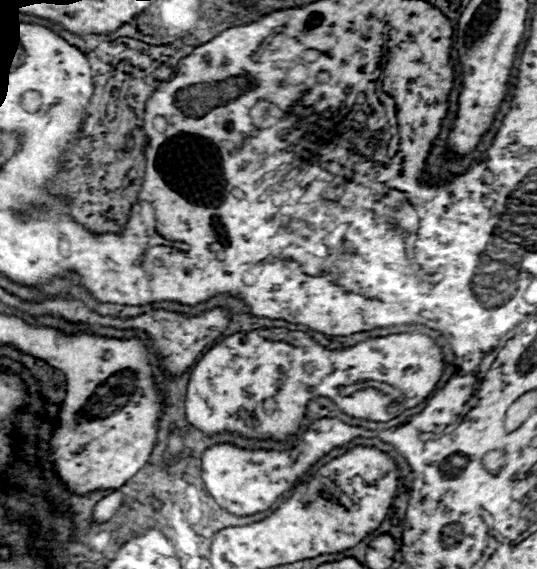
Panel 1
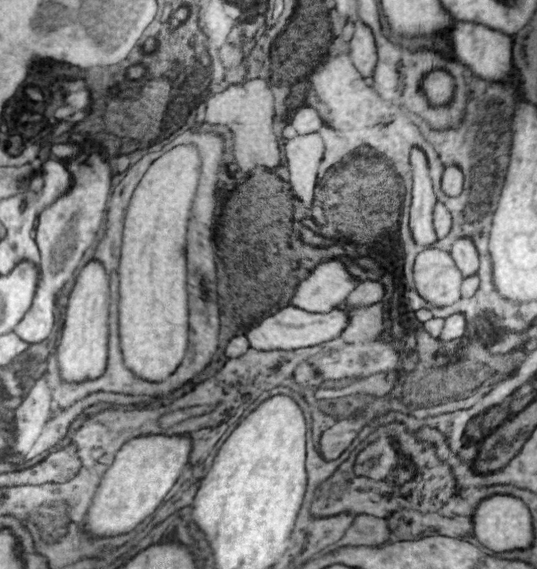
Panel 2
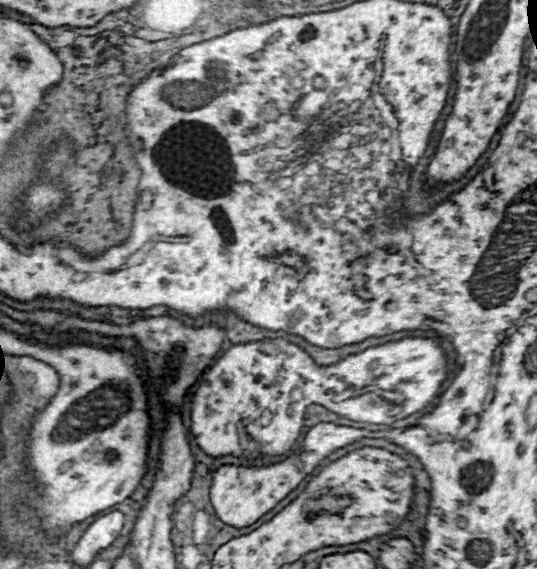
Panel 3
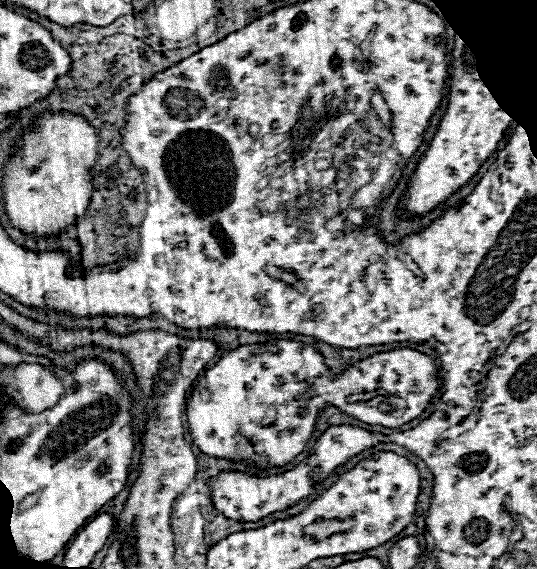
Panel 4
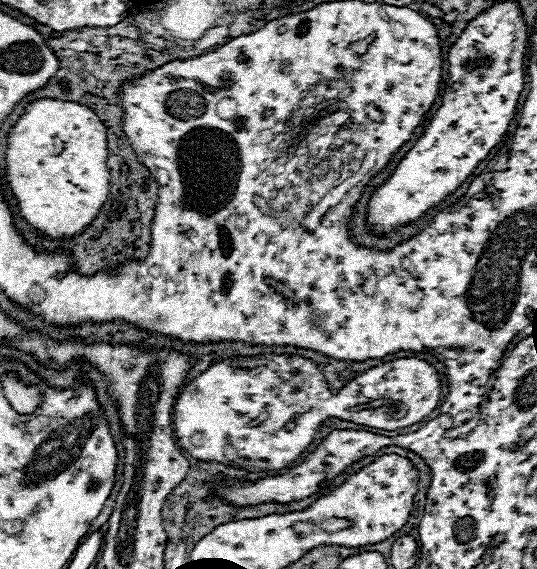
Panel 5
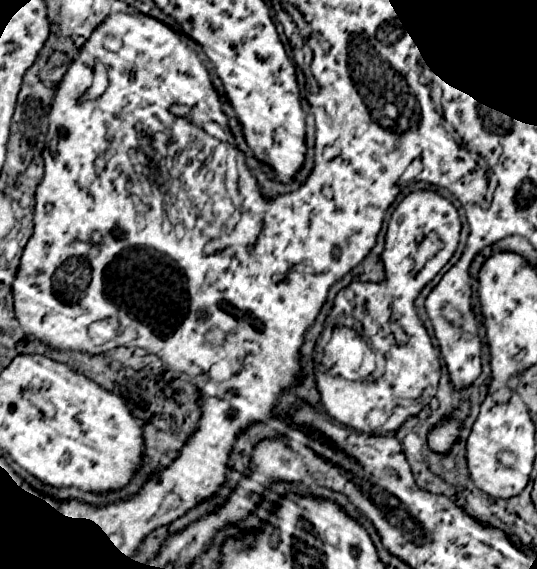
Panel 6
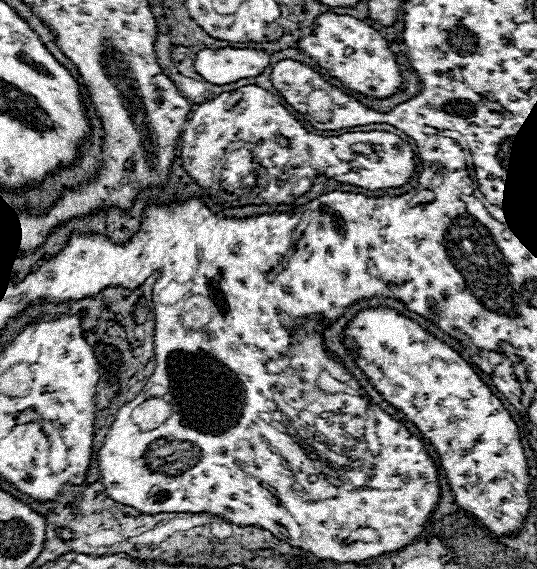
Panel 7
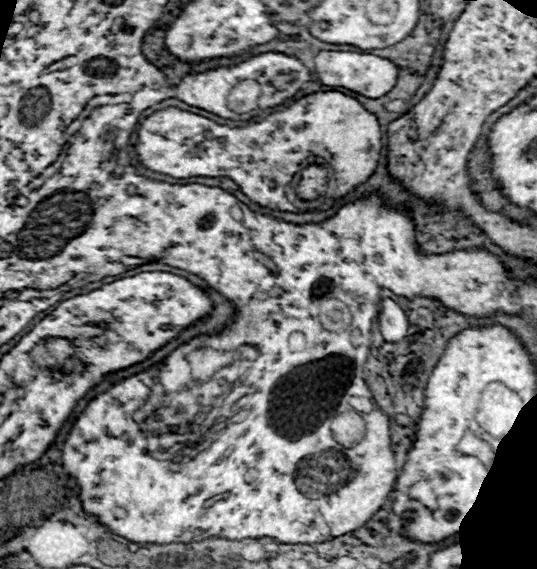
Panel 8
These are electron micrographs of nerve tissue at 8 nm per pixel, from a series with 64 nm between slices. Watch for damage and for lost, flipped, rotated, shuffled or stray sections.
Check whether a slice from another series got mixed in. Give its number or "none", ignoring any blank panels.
2

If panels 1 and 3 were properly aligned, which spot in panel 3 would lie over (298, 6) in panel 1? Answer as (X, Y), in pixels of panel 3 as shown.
(297, 13)

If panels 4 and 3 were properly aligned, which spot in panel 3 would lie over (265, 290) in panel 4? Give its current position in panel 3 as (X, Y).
(263, 287)

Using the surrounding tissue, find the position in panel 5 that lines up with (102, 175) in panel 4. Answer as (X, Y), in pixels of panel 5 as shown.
(114, 165)

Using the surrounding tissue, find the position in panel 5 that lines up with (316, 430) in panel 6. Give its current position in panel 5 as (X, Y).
(155, 402)

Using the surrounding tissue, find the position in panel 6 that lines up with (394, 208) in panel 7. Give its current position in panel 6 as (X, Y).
(387, 192)

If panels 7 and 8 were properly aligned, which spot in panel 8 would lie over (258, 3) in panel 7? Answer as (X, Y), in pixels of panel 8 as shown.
(344, 10)

